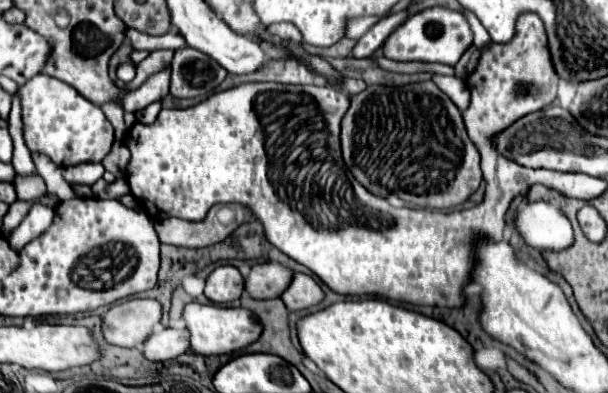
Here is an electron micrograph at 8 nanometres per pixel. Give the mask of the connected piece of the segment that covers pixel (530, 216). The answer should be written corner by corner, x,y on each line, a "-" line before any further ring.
528,203
516,213
516,227
538,253
562,251
574,241
574,233
566,215
550,203

